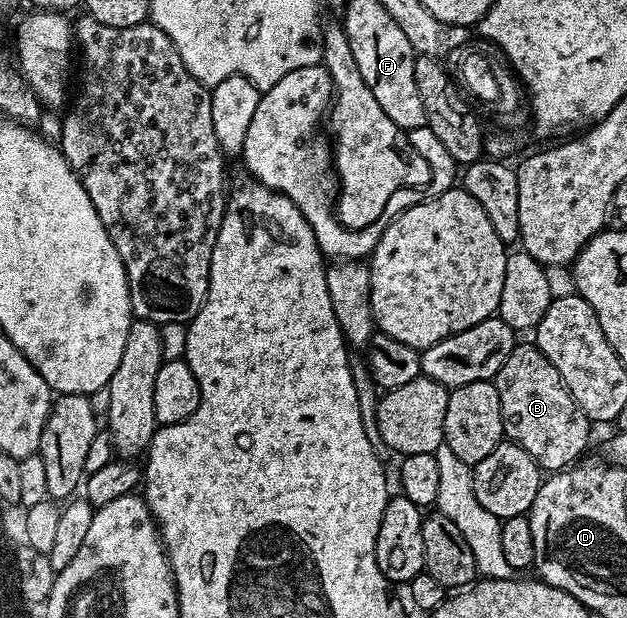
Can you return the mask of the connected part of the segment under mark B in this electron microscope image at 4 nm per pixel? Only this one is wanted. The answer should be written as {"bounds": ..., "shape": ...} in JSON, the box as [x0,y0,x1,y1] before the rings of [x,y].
{"bounds":[495,342,591,472],"shape":[[[518,342],[511,349],[511,357],[503,361],[495,382],[499,389],[504,438],[522,447],[542,472],[564,471],[582,458],[580,455],[589,443],[591,420],[579,409],[559,377],[559,369],[543,357],[536,342]]]}

